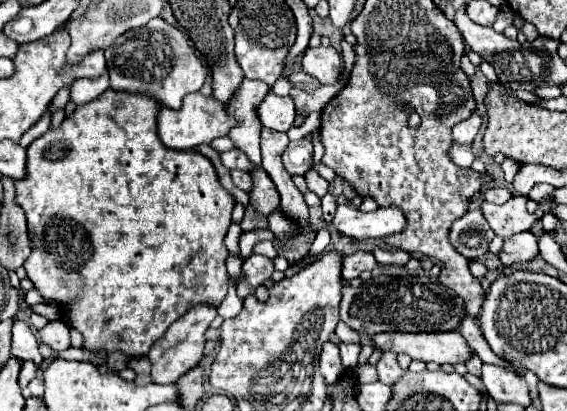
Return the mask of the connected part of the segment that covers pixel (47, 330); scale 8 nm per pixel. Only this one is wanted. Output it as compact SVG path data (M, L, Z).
M56 319L56 321L48 321L40 331L38 331L38 339L42 343L46 343L48 347L52 347L54 351L62 351L70 347L70 333L64 321Z

